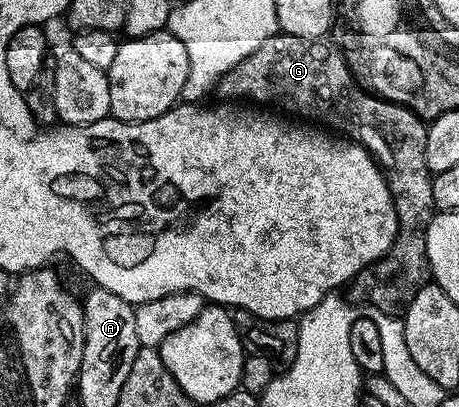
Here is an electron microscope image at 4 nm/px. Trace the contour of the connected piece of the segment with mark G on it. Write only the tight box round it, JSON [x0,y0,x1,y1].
[217,33,437,316]

